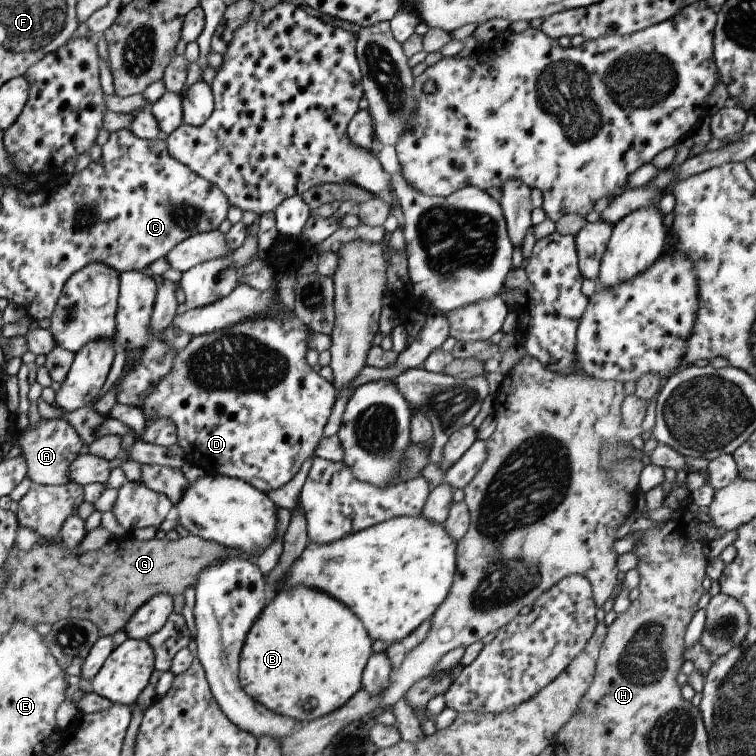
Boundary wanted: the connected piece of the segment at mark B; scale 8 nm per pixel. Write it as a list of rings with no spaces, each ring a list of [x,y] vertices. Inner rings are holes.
[[[303,585],[287,587],[270,595],[247,632],[238,658],[238,679],[245,694],[267,710],[300,723],[315,720],[343,706],[362,688],[362,670],[372,653],[372,641],[362,622],[337,599]]]

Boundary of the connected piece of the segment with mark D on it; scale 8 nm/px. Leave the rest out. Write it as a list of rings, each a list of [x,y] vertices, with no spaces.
[[[276,294],[276,309],[278,312],[273,315],[273,311],[266,311],[261,319],[246,319],[245,322],[237,323],[229,328],[213,331],[204,335],[195,335],[189,340],[187,345],[177,350],[175,358],[172,360],[170,371],[158,381],[153,391],[142,400],[142,410],[144,420],[169,419],[176,426],[176,444],[183,450],[186,459],[197,462],[208,474],[225,475],[235,477],[248,482],[254,489],[262,493],[283,486],[290,481],[300,469],[303,461],[307,457],[313,458],[313,452],[322,436],[322,428],[325,426],[328,416],[331,414],[335,399],[336,390],[327,380],[323,379],[317,372],[313,372],[305,360],[307,348],[306,338],[309,330],[288,308],[285,308]]]

